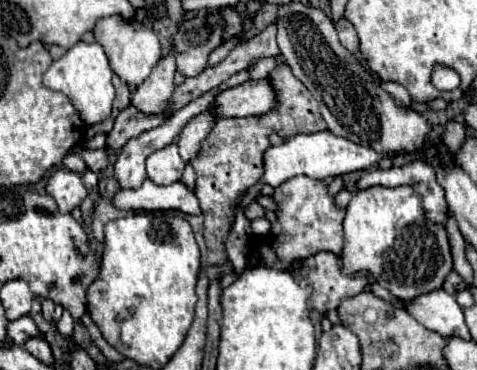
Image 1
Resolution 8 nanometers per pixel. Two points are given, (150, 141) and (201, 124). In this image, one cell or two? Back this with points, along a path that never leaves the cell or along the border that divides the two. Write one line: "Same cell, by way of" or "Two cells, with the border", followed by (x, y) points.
Two cells, with the border (176, 141), (180, 131), (186, 126), (186, 123), (190, 122), (190, 119), (209, 110)

